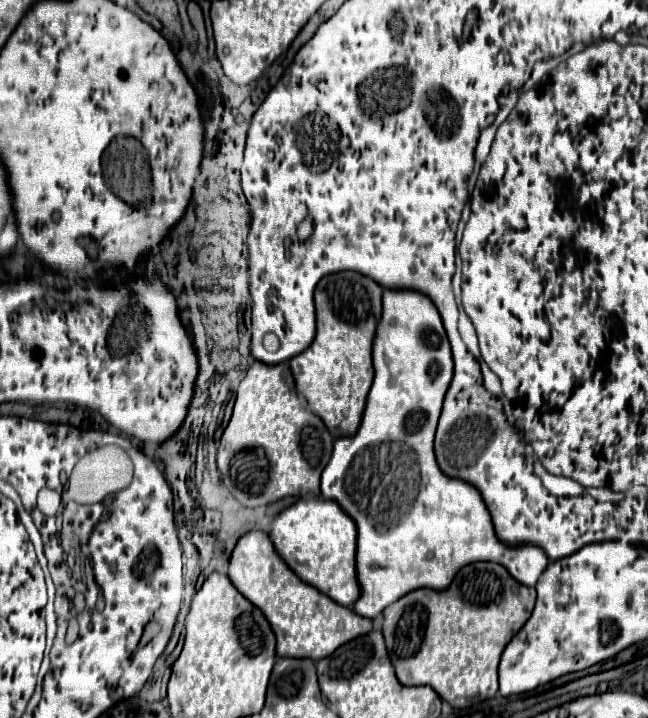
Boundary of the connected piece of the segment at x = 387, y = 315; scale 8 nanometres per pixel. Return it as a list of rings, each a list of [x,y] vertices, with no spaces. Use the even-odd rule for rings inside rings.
[[[386,289],[384,291],[384,311],[382,311],[382,319],[380,319],[380,325],[378,325],[378,331],[376,331],[376,339],[374,339],[374,349],[372,349],[372,357],[374,357],[374,383],[372,383],[372,389],[368,393],[368,401],[366,401],[366,411],[364,411],[364,419],[362,419],[362,425],[358,429],[358,433],[354,437],[342,437],[342,439],[336,439],[334,443],[334,453],[332,453],[332,459],[330,463],[326,465],[326,469],[322,471],[322,497],[324,499],[334,499],[340,503],[340,507],[344,507],[344,511],[356,521],[356,527],[358,527],[358,551],[356,551],[356,571],[358,571],[358,581],[360,581],[360,587],[362,587],[362,595],[360,599],[356,601],[356,605],[352,607],[354,611],[358,611],[358,615],[364,615],[364,617],[370,617],[374,619],[380,611],[384,611],[384,607],[388,607],[390,603],[398,601],[400,595],[406,595],[408,591],[414,591],[414,589],[420,589],[420,587],[430,587],[430,589],[446,589],[448,583],[452,583],[454,575],[460,571],[460,567],[468,565],[468,563],[474,563],[474,561],[496,561],[500,565],[504,565],[510,575],[518,581],[518,583],[524,583],[528,587],[534,587],[540,573],[546,569],[548,565],[548,557],[546,553],[538,547],[538,545],[516,545],[516,547],[510,547],[506,543],[502,543],[498,537],[496,537],[496,531],[494,531],[494,525],[492,525],[492,517],[490,517],[490,511],[480,495],[480,491],[476,491],[476,487],[470,487],[470,483],[464,483],[462,479],[448,479],[448,475],[444,475],[436,463],[436,457],[434,457],[434,435],[436,435],[436,425],[438,425],[438,417],[440,417],[440,411],[442,411],[442,401],[444,401],[444,395],[448,391],[448,385],[452,381],[452,375],[454,375],[454,361],[452,361],[452,353],[450,353],[450,343],[448,343],[448,337],[446,337],[446,331],[444,331],[444,325],[442,325],[442,319],[440,319],[440,313],[436,309],[436,305],[432,303],[432,299],[420,291],[414,291],[414,289]]]

